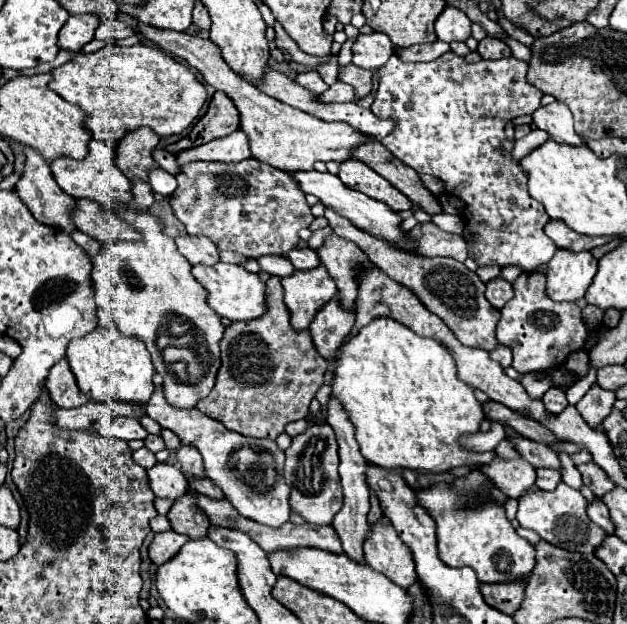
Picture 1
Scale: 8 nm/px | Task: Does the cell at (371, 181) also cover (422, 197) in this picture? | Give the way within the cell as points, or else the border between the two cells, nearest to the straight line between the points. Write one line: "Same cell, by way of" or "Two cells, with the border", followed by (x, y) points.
Two cells, with the border (353, 158), (363, 161), (368, 167), (376, 171), (378, 175), (387, 179), (398, 191), (401, 191), (408, 199), (411, 199), (413, 205)

